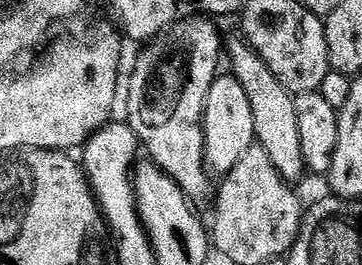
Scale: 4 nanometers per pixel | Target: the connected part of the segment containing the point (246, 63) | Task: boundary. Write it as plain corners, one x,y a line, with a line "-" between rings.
243,40
227,43
226,58
232,61
230,73
246,88
246,96
250,96
250,106
254,108
254,128
256,129
256,142
270,156
274,168
282,175
285,182
296,184
303,174
306,174
304,157
302,156
302,136
298,134
298,112
296,111
296,98
266,68
262,56
254,52
251,46

